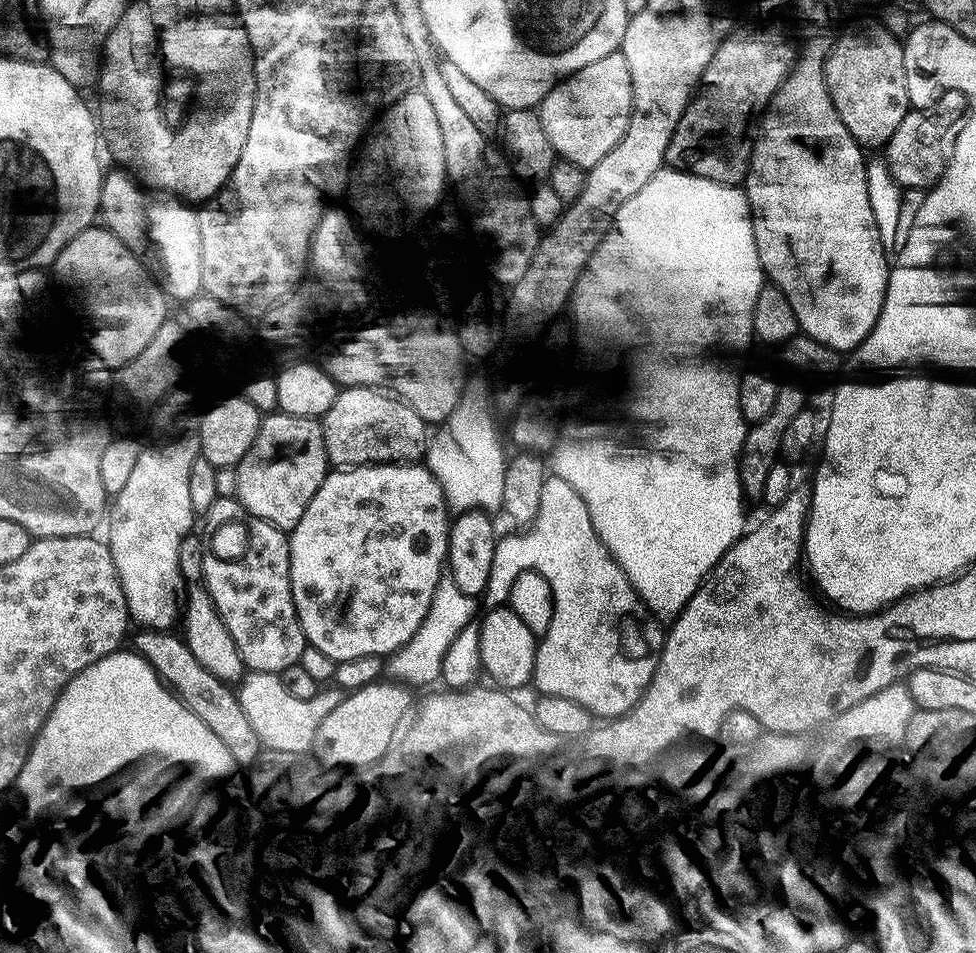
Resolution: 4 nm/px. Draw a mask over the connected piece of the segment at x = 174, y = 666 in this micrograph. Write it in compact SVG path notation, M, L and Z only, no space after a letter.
M142 630L138 636L133 637L133 649L137 655L143 657L145 661L161 676L161 679L183 701L190 711L205 722L210 730L217 734L222 744L230 751L237 767L250 768L260 759L260 753L264 750L260 739L256 735L250 720L246 718L245 711L242 710L237 693L225 681L210 674L208 670L194 657L193 652L183 639L170 632L153 632Z

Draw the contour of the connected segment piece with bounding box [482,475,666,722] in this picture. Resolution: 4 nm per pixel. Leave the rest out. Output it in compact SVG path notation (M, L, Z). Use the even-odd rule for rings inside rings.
M553 475L551 478L548 478L544 485L542 486L542 500L541 500L541 506L538 509L538 516L537 520L532 523L531 527L529 527L527 530L520 532L521 536L508 536L499 541L496 545L496 549L494 550L494 566L490 566L490 582L488 583L488 589L485 590L484 595L482 597L482 604L485 609L491 610L493 608L503 608L505 605L508 604L508 599L510 598L510 594L514 590L514 582L518 582L518 578L522 575L524 572L537 572L538 574L542 574L542 578L546 578L546 582L550 582L550 590L554 594L554 602L556 603L556 609L554 610L554 622L550 626L550 630L542 639L539 641L537 650L536 650L536 675L534 677L534 684L535 687L540 687L540 690L538 690L540 696L557 696L558 698L566 698L570 702L578 702L578 706L582 706L586 711L591 712L593 717L599 718L600 716L602 719L601 721L604 722L615 722L633 712L636 710L636 703L639 700L644 699L644 693L647 692L648 688L652 685L652 679L654 678L654 674L658 670L658 666L660 665L660 656L664 652L664 642L666 639L666 632L665 629L662 627L661 621L657 619L657 617L652 615L652 611L645 606L643 600L641 600L640 595L634 590L634 586L630 582L630 578L626 578L626 574L622 570L622 566L618 566L618 562L614 557L610 554L610 550L606 550L606 546L602 542L602 538L598 538L598 534L594 530L594 522L590 518L590 510L586 510L586 502L582 502L582 498L578 498L578 490L574 490L574 486L570 486L570 482L566 482L562 478L558 478L557 476Z

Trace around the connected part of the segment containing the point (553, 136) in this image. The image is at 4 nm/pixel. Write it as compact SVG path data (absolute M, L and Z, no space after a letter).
M618 51L610 54L610 58L602 58L602 62L594 62L594 66L586 66L586 70L578 70L578 74L560 81L540 104L538 113L557 157L587 170L598 166L598 162L602 162L602 158L606 158L606 154L610 154L610 150L614 150L614 146L622 142L630 126L633 106L634 86L630 82L630 66L626 66L623 51Z

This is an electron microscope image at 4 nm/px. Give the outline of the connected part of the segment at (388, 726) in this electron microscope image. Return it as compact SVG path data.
M399 682L384 683L366 685L360 691L345 695L338 710L334 710L334 714L330 714L330 718L326 718L322 726L318 726L314 756L325 769L368 768L371 764L379 765L391 750L392 741L413 711L413 689Z

